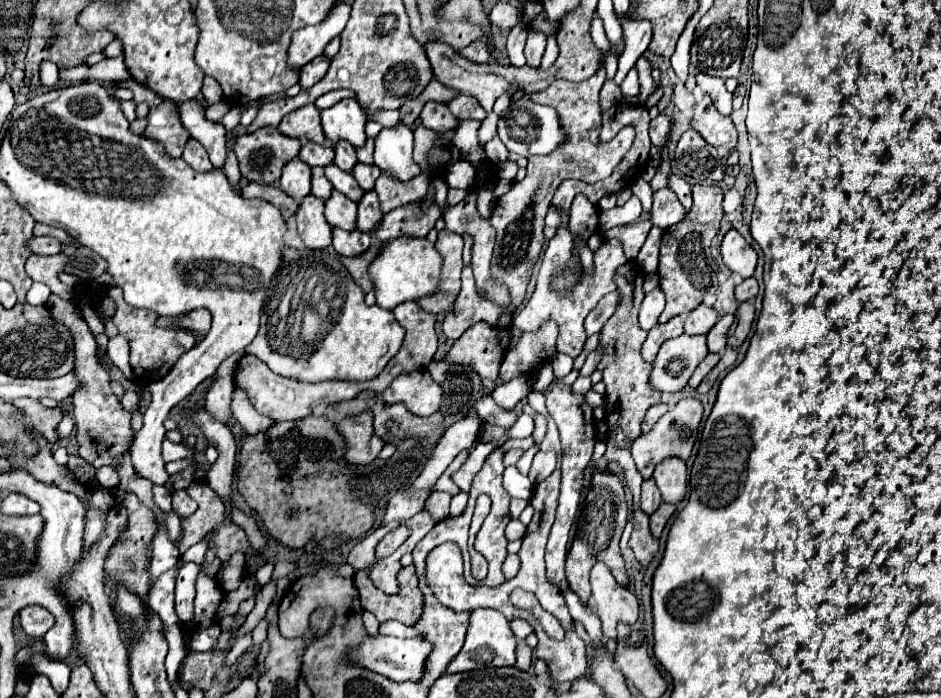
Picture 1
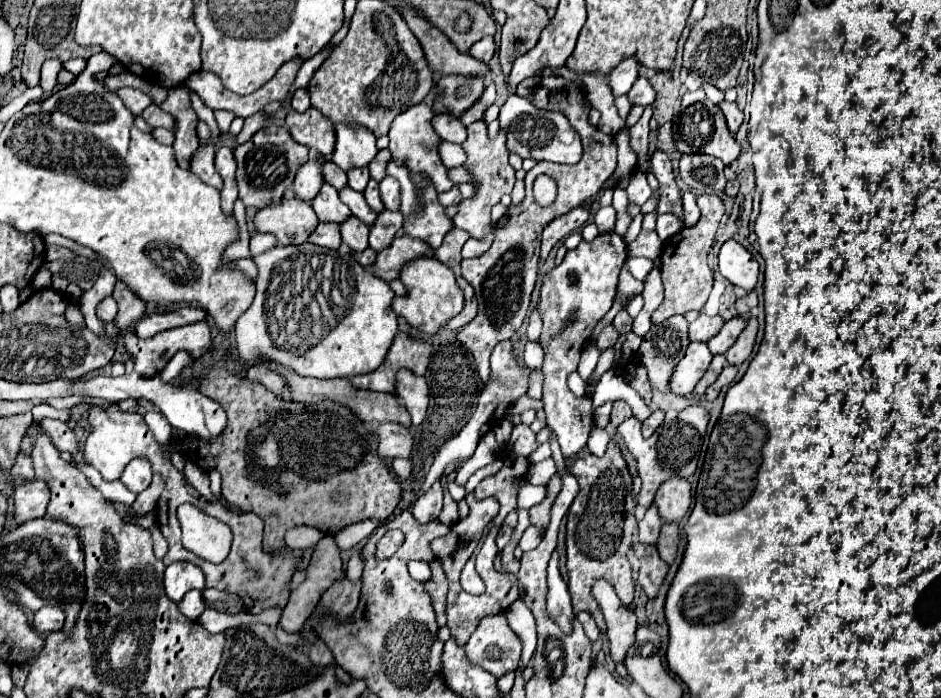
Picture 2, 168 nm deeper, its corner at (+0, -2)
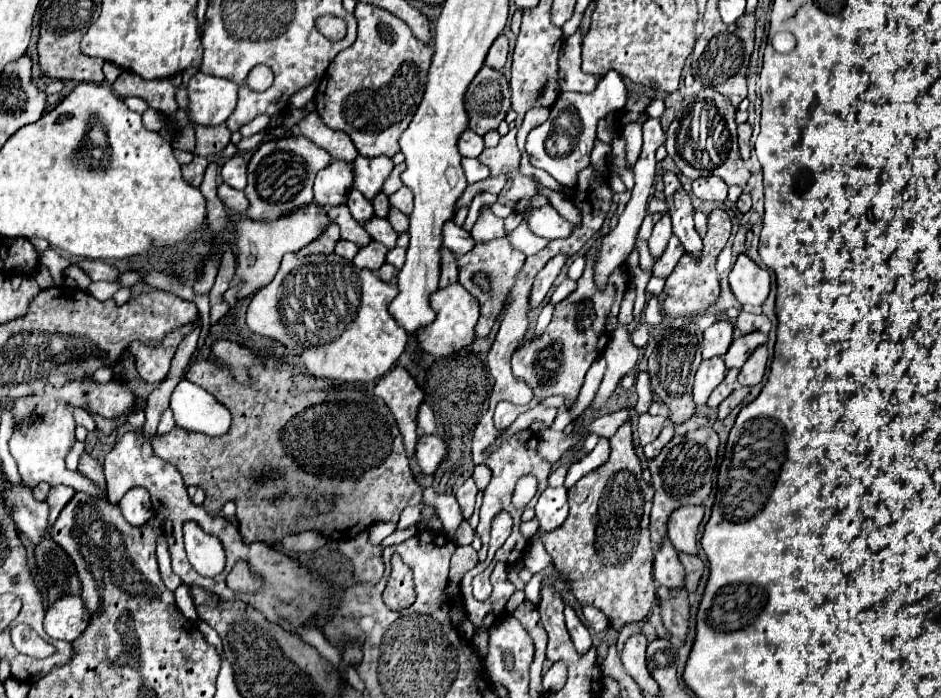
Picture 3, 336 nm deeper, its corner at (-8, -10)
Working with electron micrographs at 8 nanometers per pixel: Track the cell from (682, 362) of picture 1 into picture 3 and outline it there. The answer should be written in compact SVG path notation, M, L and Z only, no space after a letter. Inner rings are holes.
M712 357L704 359L696 371L694 377L694 389L692 389L692 399L696 405L706 405L710 393L714 391L716 385L722 383L726 375L726 365L722 357Z

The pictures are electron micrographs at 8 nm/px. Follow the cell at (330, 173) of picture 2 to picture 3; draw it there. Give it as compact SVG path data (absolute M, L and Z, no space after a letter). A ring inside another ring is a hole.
M352 189L352 191L348 193L346 205L348 205L352 217L354 217L358 223L362 223L362 221L366 221L366 219L370 219L370 217L374 215L372 203L370 203L368 199L364 199L364 195L360 195L360 191L356 191L356 189Z

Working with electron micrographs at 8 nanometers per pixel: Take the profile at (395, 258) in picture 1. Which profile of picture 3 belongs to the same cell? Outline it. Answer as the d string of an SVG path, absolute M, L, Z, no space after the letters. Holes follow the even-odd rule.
M452 283L452 287L434 291L430 297L430 307L436 311L436 319L416 333L418 343L426 353L444 357L460 351L462 347L474 341L474 325L478 321L478 301L464 287L460 287L460 283Z

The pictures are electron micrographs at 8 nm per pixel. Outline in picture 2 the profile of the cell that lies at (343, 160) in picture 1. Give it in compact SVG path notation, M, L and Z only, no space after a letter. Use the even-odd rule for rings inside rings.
M362 167L358 171L348 171L348 185L358 193L364 193L368 179L370 179L370 171L366 167Z

